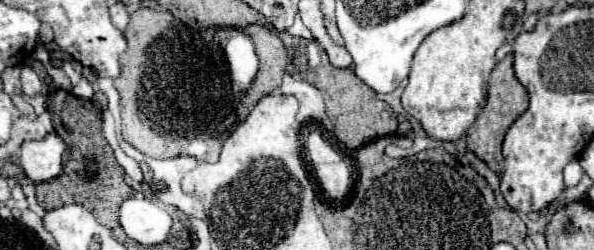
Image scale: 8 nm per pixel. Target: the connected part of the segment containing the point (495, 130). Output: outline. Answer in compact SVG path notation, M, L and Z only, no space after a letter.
M506 54L506 58L502 62L496 64L496 68L492 70L490 76L490 90L488 90L488 102L482 108L482 112L478 114L478 118L474 120L474 124L468 128L466 134L466 146L468 150L472 150L480 160L484 160L498 176L502 174L502 140L506 130L512 126L512 122L528 108L528 92L526 88L518 82L516 74L514 74L514 54Z

